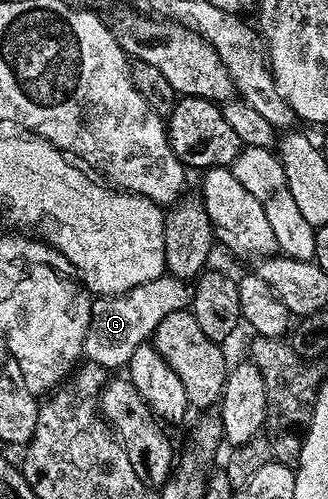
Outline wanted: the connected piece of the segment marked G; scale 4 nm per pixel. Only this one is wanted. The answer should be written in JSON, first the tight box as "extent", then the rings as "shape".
{"extent":[83,273,190,371],"shape":[[[167,273],[117,296],[101,295],[92,301],[91,315],[87,317],[84,330],[83,352],[92,364],[108,371],[124,368],[137,346],[144,344],[154,334],[157,323],[165,315],[190,306],[188,284]]]}

